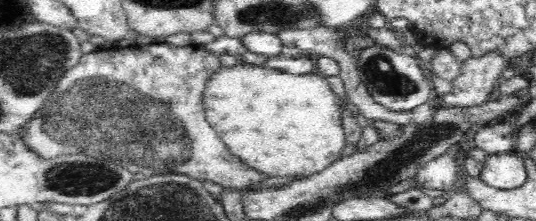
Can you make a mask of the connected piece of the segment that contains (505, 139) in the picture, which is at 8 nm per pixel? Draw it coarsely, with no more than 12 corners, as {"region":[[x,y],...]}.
{"region":[[500,120],[476,131],[488,155],[515,152],[513,125]]}

